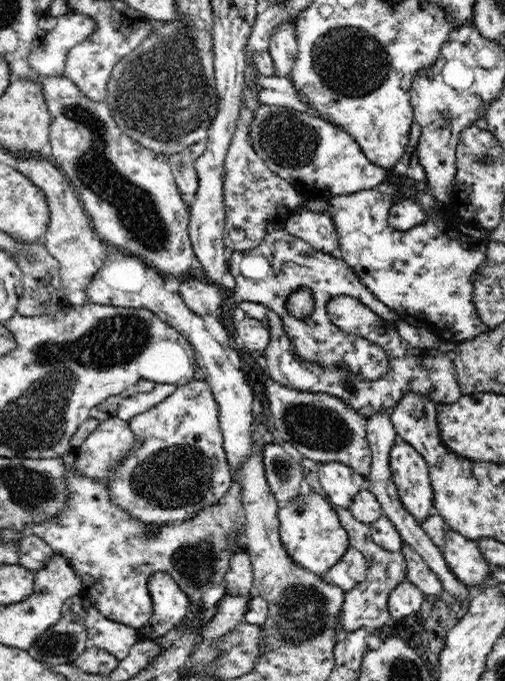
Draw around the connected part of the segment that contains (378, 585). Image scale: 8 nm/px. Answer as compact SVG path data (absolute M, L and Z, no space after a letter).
M338 508L338 516L340 516L341 524L344 525L346 532L349 533L350 547L354 547L362 553L369 565L367 580L346 593L344 612L341 616L341 631L350 633L360 628L364 628L366 631L380 629L391 618L387 604L390 592L407 580L408 567L406 567L405 552L402 549L389 552L388 549L376 544L369 531L370 525L364 524L354 517L349 509Z

